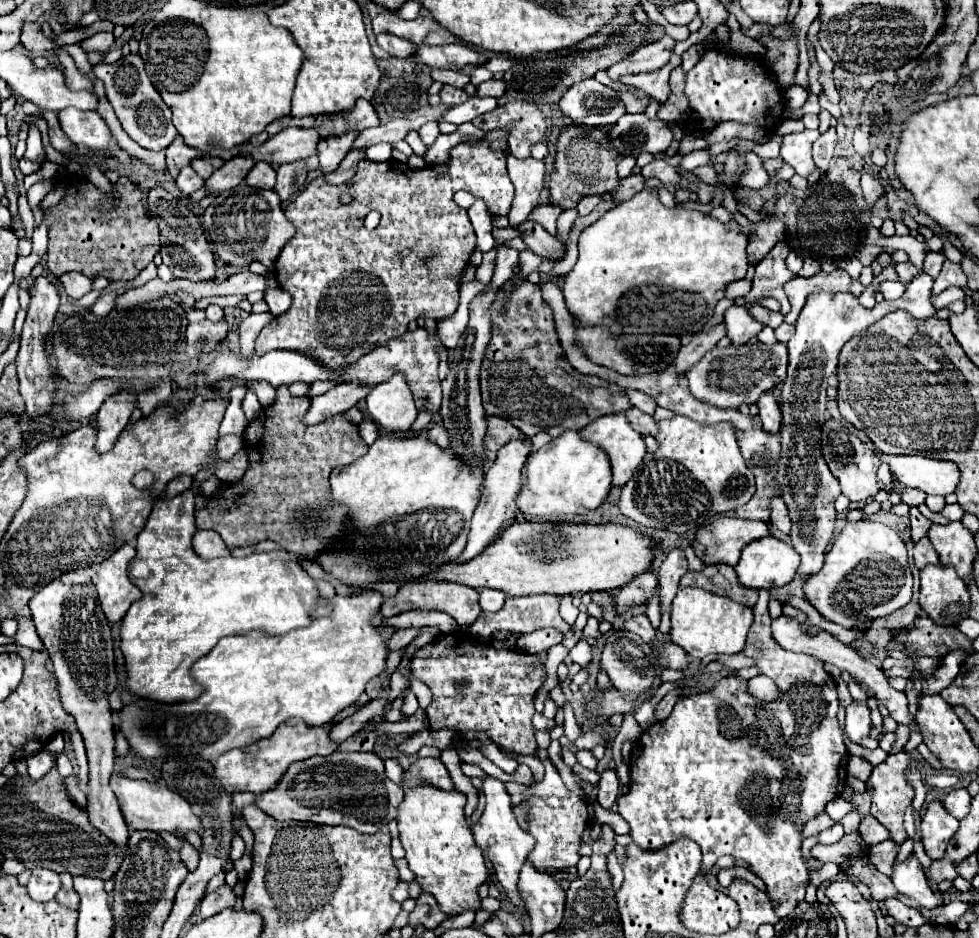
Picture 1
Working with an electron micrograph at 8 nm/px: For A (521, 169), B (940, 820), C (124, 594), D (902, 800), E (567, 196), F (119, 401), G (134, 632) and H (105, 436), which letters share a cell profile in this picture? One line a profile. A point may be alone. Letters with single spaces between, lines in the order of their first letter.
A
B
C
D
E
F H
G

